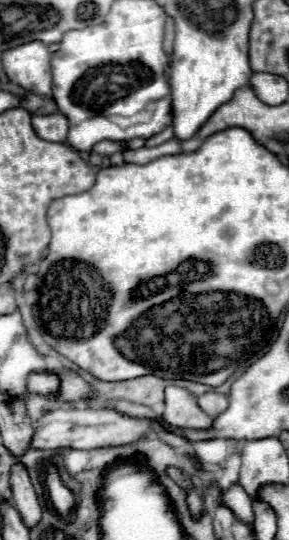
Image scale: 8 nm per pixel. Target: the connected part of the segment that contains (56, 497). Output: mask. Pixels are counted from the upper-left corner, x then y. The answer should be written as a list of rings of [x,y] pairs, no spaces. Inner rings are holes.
[[[51,466],[47,470],[47,490],[49,490],[49,498],[53,502],[53,506],[59,510],[61,516],[67,516],[71,506],[73,506],[73,494],[69,488],[65,488],[65,484],[61,482],[55,466]]]

